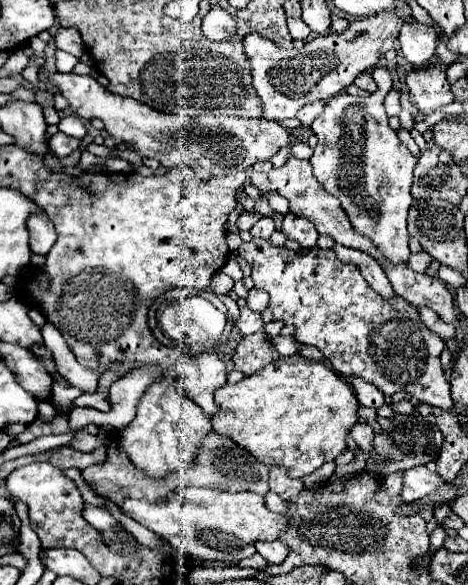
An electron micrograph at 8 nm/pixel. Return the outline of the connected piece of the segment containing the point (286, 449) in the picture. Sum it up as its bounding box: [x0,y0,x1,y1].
[212,355,358,477]

